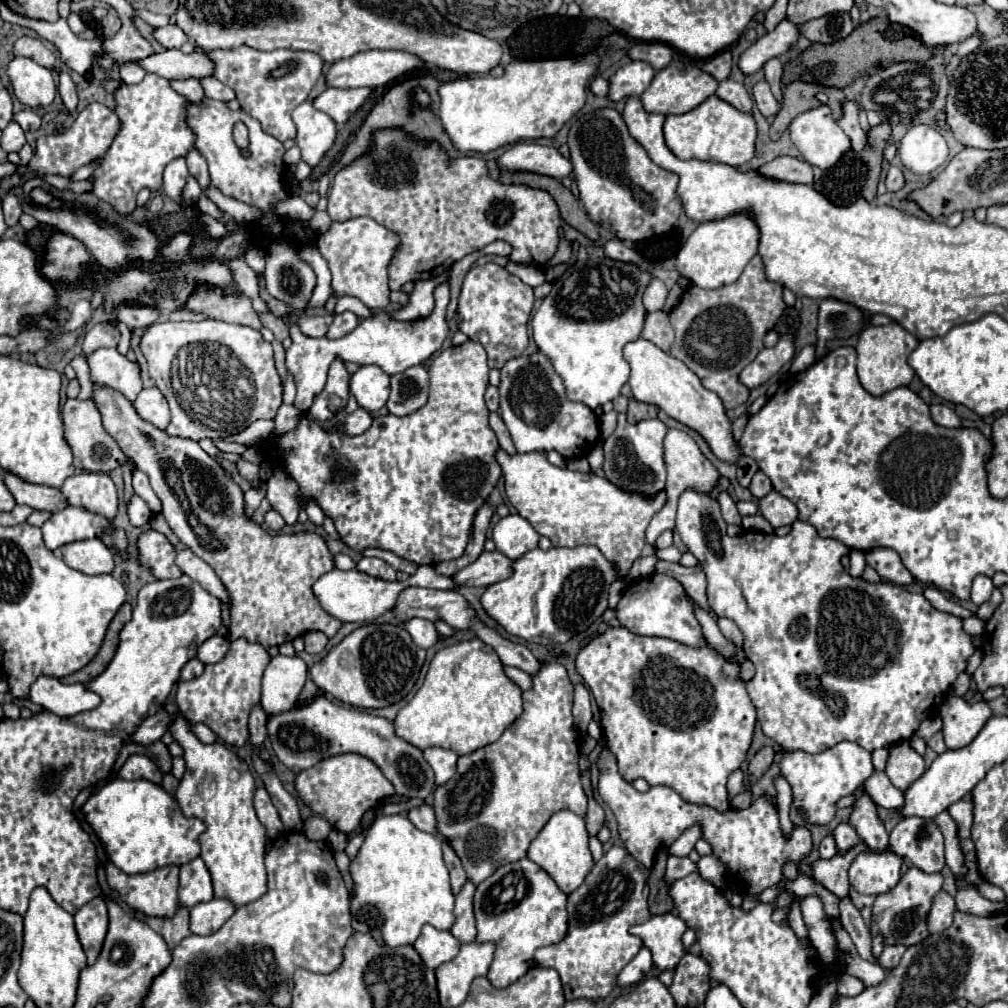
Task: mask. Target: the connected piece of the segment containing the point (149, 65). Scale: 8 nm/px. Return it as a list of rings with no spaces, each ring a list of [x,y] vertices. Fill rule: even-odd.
[[[167,49],[163,53],[155,53],[147,59],[141,59],[139,65],[145,71],[157,73],[165,79],[183,79],[183,77],[211,77],[211,61],[203,57],[203,53],[185,55],[179,49]]]

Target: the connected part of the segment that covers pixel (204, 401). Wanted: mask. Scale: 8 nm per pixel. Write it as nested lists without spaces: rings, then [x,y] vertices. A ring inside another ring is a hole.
[[[183,321],[183,323],[155,323],[145,329],[141,337],[141,351],[149,363],[149,373],[155,379],[157,387],[165,395],[171,407],[171,423],[167,433],[177,437],[187,437],[193,441],[211,437],[219,439],[231,433],[243,431],[257,419],[273,419],[281,405],[281,377],[275,369],[273,347],[267,343],[257,329],[225,323],[225,321]],[[195,383],[199,393],[193,393],[189,385]]]

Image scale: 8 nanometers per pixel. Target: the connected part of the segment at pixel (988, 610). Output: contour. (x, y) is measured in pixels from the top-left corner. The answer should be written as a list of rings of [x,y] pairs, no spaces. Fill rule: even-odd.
[[[995,589],[995,591],[993,591],[993,595],[991,595],[991,599],[979,607],[977,617],[979,617],[981,621],[987,621],[987,619],[991,617],[991,613],[997,609],[999,601],[1001,601],[1001,593],[999,593],[999,589]]]

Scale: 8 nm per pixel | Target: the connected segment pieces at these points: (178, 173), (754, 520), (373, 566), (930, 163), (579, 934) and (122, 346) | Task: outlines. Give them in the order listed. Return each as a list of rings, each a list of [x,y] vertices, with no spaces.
[[[177,157],[173,159],[167,167],[165,167],[165,173],[163,173],[163,191],[181,203],[181,189],[185,187],[185,179],[187,179],[189,171],[187,171],[187,165],[185,165],[185,157]]]
[[[753,515],[753,517],[743,517],[743,527],[749,531],[763,531],[763,533],[775,533],[773,525],[763,517],[763,515]]]
[[[363,557],[359,563],[357,563],[357,571],[361,573],[367,573],[371,577],[379,577],[379,579],[385,579],[385,581],[395,581],[395,569],[385,563],[383,559],[375,559],[375,557]]]
[[[913,125],[899,141],[897,153],[905,169],[913,175],[929,175],[947,163],[947,143],[931,125]]]
[[[611,847],[595,863],[591,873],[583,881],[583,885],[575,893],[569,895],[569,901],[567,901],[569,931],[567,931],[567,937],[561,943],[539,947],[535,951],[535,961],[537,961],[539,967],[553,967],[553,969],[559,971],[561,981],[563,981],[563,991],[565,991],[565,997],[569,1001],[571,999],[579,999],[579,997],[587,997],[587,999],[593,999],[593,1001],[607,997],[611,993],[611,989],[615,987],[615,983],[617,983],[619,971],[643,947],[641,939],[629,933],[629,927],[651,919],[649,905],[647,905],[647,897],[649,897],[647,879],[649,879],[649,869],[643,867],[639,861],[635,861],[635,857],[631,857],[627,853],[627,849]]]
[[[113,320],[112,323],[117,327],[117,329],[119,329],[121,333],[121,337],[120,337],[120,340],[117,346],[117,350],[122,355],[126,355],[128,350],[130,349],[131,332],[128,329],[128,327],[124,323],[121,323],[120,321]]]

